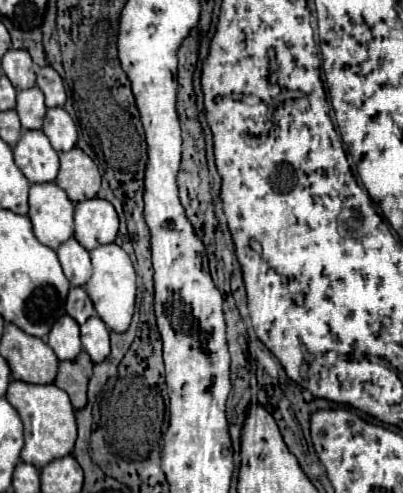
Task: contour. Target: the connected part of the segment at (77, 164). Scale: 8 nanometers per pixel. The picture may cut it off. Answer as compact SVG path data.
M80 148L60 154L60 172L54 180L68 198L76 204L88 198L94 198L100 190L100 172L88 154Z

